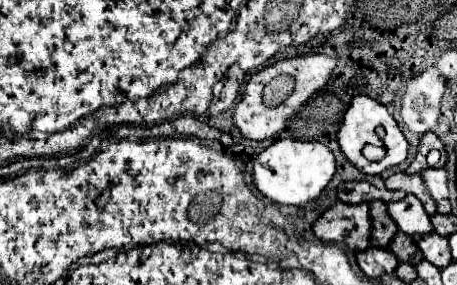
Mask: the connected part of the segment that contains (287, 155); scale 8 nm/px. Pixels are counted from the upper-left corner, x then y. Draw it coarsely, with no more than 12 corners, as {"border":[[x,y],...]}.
{"border":[[277,140],[253,164],[275,204],[317,198],[335,174],[321,142]]}

